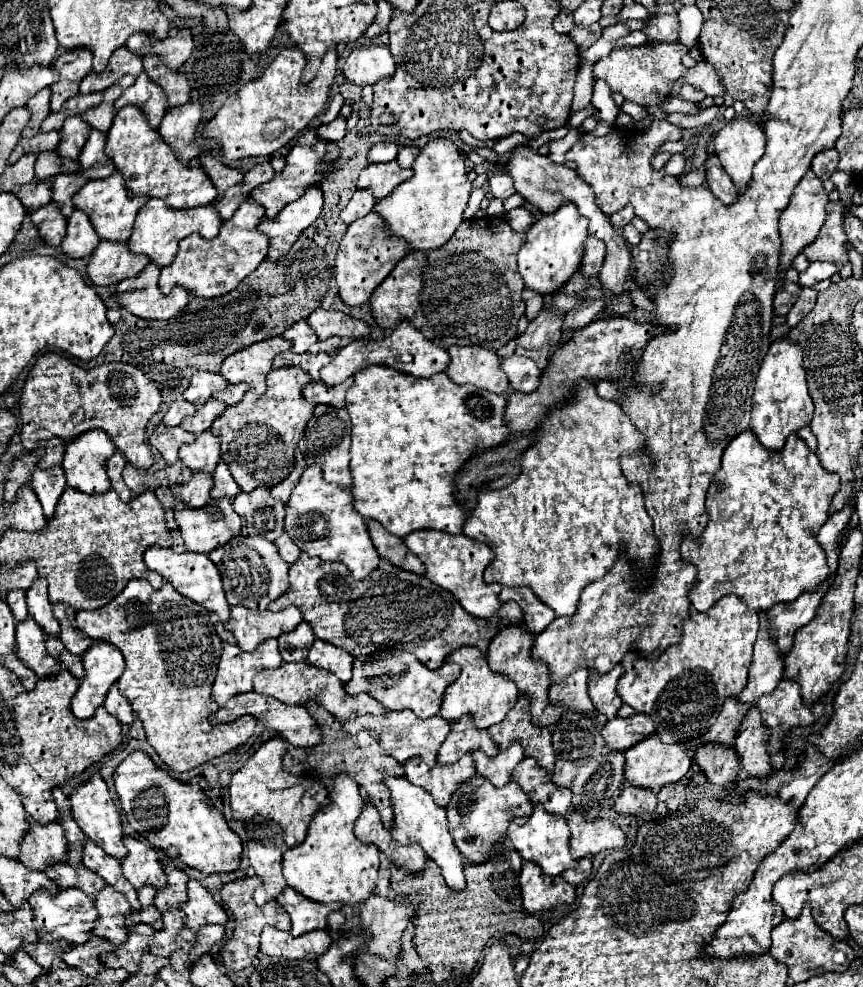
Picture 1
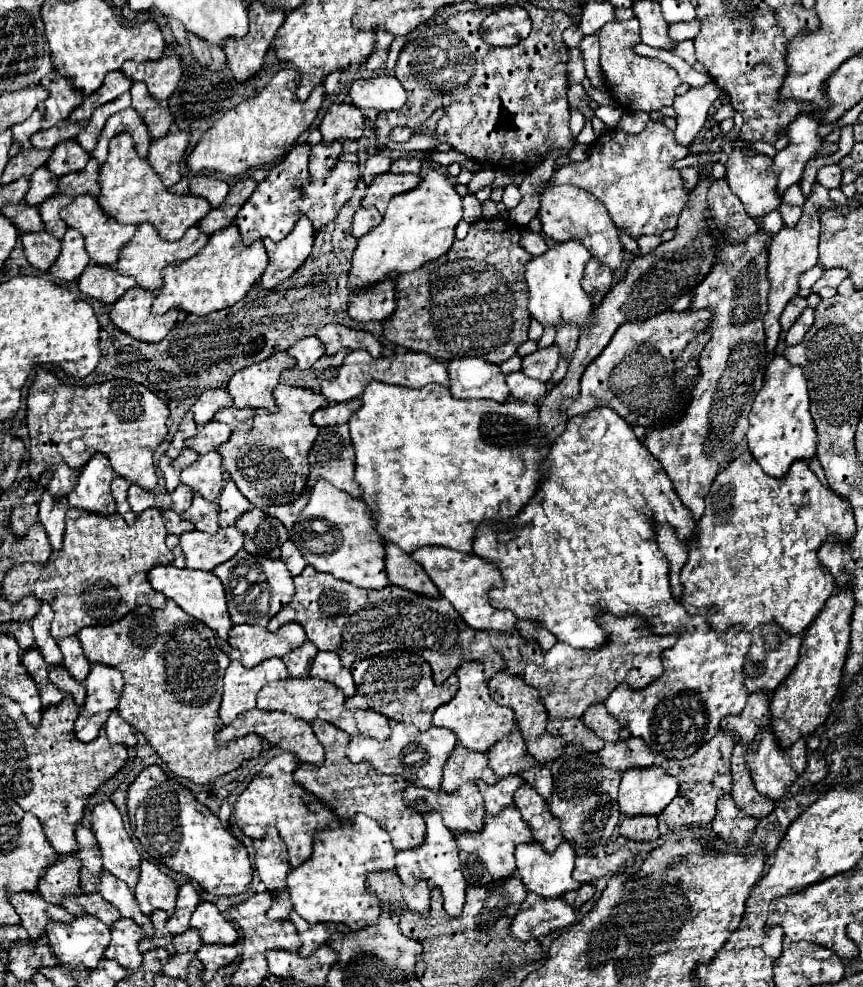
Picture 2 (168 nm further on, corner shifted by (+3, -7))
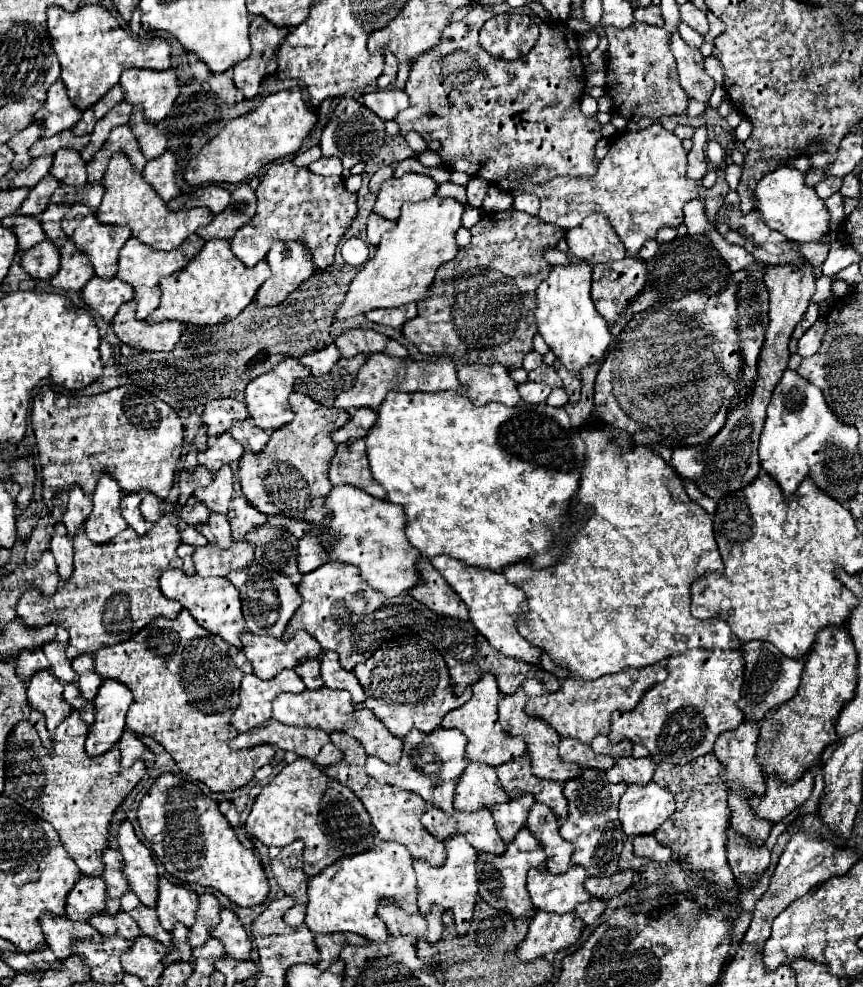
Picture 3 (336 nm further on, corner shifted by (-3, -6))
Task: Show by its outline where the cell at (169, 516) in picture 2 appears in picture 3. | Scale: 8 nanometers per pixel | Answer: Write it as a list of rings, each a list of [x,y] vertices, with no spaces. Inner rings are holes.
[[[192,526],[182,530],[180,534],[182,534],[182,542],[184,544],[190,544],[190,546],[202,546],[202,544],[206,544],[206,538],[196,528],[192,528]]]

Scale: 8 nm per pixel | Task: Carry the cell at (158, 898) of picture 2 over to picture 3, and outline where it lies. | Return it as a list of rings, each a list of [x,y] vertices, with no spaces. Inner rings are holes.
[[[160,880],[158,886],[158,918],[164,930],[172,932],[176,922],[182,922],[184,926],[192,926],[198,910],[198,894],[194,890],[188,890],[186,886],[176,886],[168,880]]]

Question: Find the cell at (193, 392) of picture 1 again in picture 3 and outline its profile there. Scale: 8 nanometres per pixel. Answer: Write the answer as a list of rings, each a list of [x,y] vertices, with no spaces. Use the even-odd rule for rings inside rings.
[[[222,398],[206,404],[202,420],[208,428],[208,436],[220,436],[228,432],[236,420],[246,420],[248,416],[250,414],[244,402],[238,402],[234,398]]]

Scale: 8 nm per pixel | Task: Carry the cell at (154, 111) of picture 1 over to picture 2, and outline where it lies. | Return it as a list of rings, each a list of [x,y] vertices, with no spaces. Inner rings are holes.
[[[132,107],[112,115],[104,129],[102,129],[102,135],[100,135],[100,141],[96,145],[96,151],[92,151],[92,157],[96,157],[96,161],[102,165],[106,161],[106,155],[108,155],[108,141],[118,135],[118,133],[130,133],[134,137],[134,143],[136,143],[136,151],[140,157],[146,157],[148,155],[148,147],[150,147],[150,141],[148,139],[148,129],[144,127],[144,121],[140,119],[140,115],[136,115],[136,111],[132,111]]]

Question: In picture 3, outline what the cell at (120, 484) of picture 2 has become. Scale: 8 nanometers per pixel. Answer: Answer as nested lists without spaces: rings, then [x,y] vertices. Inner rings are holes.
[[[126,494],[122,498],[120,508],[122,508],[122,516],[128,522],[128,526],[134,528],[138,534],[146,534],[150,524],[140,514],[140,502],[142,502],[142,494]]]

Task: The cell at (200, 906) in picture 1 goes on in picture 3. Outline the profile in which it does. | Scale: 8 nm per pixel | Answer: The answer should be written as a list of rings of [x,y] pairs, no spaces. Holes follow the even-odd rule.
[[[222,910],[222,920],[220,924],[212,930],[212,936],[218,938],[224,948],[226,954],[230,958],[236,960],[250,960],[250,952],[252,952],[252,940],[248,936],[248,932],[244,930],[242,922],[236,918],[236,914],[232,910]]]

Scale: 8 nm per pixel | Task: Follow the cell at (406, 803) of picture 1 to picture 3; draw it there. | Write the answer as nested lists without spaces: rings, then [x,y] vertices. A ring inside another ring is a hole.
[[[462,834],[446,840],[446,850],[448,850],[448,858],[446,864],[440,868],[434,868],[422,860],[414,860],[414,870],[418,878],[418,906],[420,912],[424,914],[430,912],[432,904],[440,906],[440,910],[450,910],[456,920],[456,934],[466,936],[474,914],[474,906],[478,902],[478,878],[476,878],[478,852],[466,842],[466,838],[462,838]]]

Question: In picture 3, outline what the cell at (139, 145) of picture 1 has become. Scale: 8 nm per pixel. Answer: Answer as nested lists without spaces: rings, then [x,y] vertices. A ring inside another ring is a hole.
[[[116,152],[112,156],[104,172],[102,184],[104,184],[104,198],[96,210],[98,222],[112,224],[112,226],[128,226],[134,238],[138,238],[146,246],[152,246],[154,250],[166,250],[166,252],[174,250],[198,228],[212,222],[212,214],[208,208],[170,212],[166,204],[160,200],[160,196],[144,182],[144,178],[132,170],[130,160],[122,152]]]

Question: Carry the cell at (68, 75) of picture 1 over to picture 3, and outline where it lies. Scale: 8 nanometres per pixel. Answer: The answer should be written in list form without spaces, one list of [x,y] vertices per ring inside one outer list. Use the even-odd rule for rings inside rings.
[[[62,80],[50,86],[48,98],[44,102],[44,116],[42,116],[42,136],[50,138],[54,134],[60,134],[62,130],[70,130],[78,118],[82,118],[82,112],[76,110],[76,106],[66,98],[66,88],[62,86]]]

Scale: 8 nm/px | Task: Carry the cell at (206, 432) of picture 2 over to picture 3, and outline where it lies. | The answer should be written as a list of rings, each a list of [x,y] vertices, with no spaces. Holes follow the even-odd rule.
[[[222,434],[210,442],[206,452],[198,454],[198,464],[208,468],[212,474],[216,474],[224,464],[240,462],[242,454],[244,454],[244,446],[236,442],[230,434]]]

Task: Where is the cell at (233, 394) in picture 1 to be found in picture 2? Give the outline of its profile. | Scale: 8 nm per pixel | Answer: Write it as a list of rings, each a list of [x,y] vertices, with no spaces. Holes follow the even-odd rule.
[[[226,407],[224,411],[218,411],[218,413],[214,415],[214,419],[216,419],[216,421],[222,421],[222,423],[230,423],[230,425],[234,425],[234,423],[244,421],[244,419],[250,419],[250,417],[246,417],[246,415],[244,415],[244,409]]]

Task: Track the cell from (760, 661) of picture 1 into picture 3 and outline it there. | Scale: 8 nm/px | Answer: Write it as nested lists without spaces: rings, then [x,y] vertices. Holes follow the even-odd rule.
[[[746,720],[736,730],[720,734],[718,740],[714,742],[714,756],[724,766],[724,772],[720,774],[720,778],[726,782],[730,792],[742,790],[742,794],[746,794],[748,800],[750,800],[750,794],[762,794],[762,790],[766,790],[766,778],[764,778],[764,774],[762,774],[762,770],[758,768],[758,762],[756,762],[758,730],[760,728],[758,728],[756,722]]]

